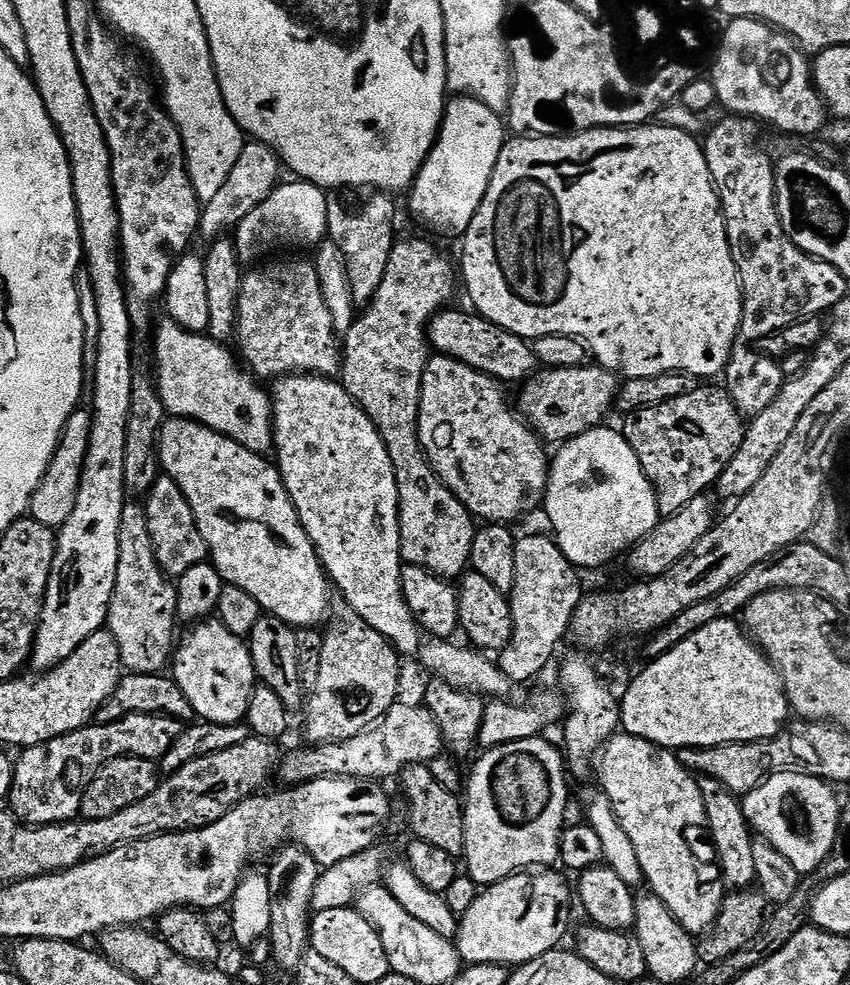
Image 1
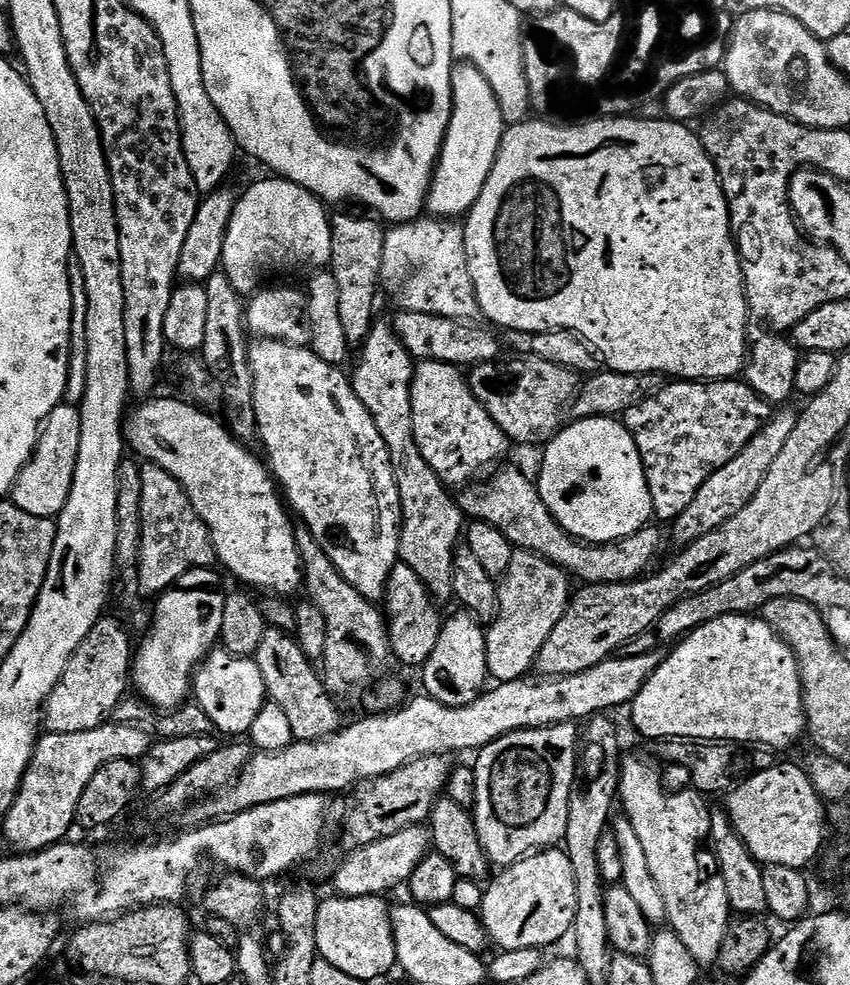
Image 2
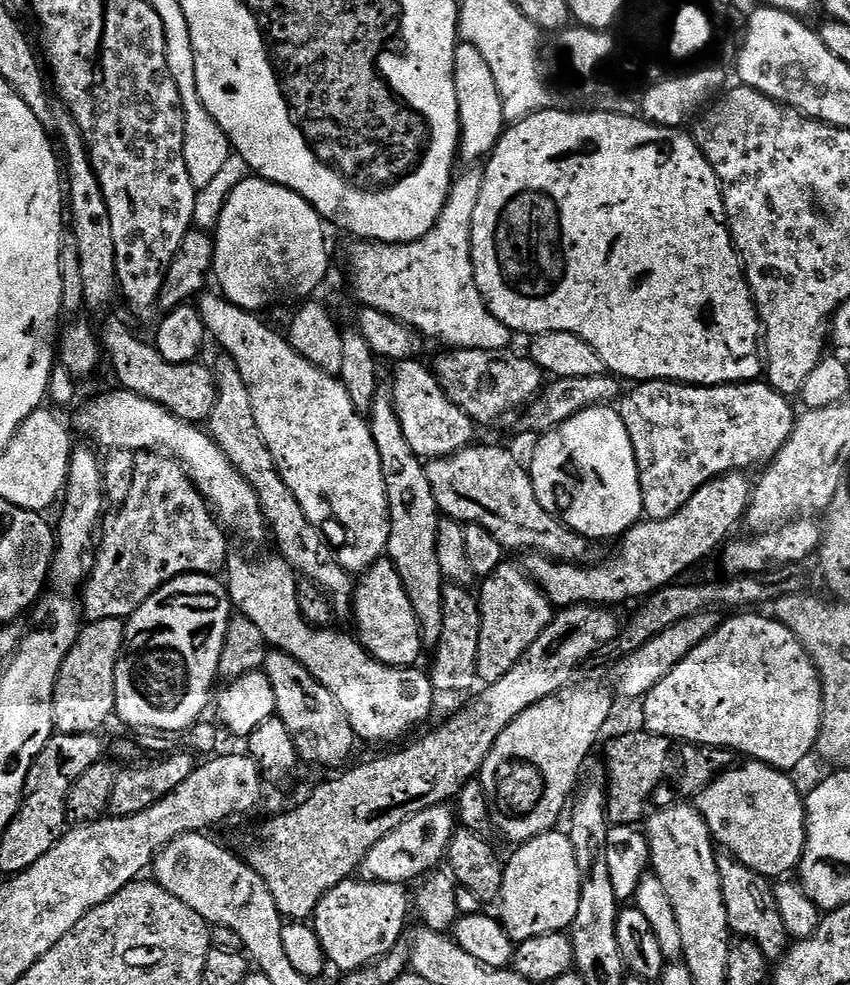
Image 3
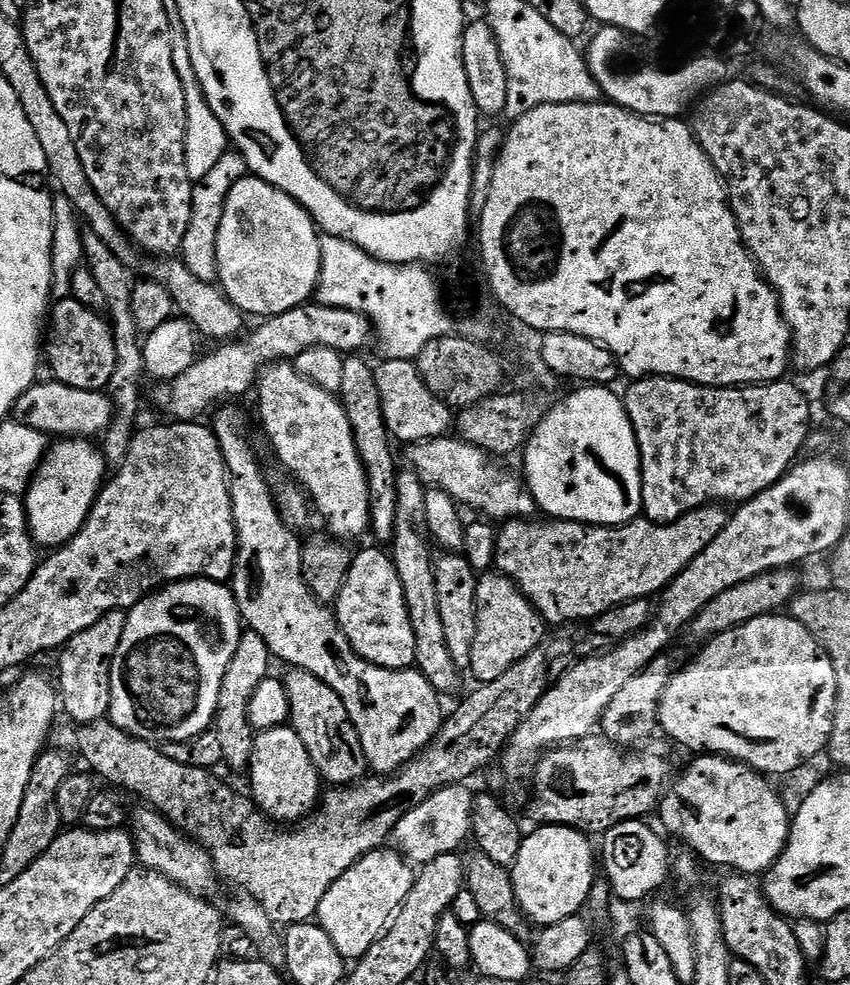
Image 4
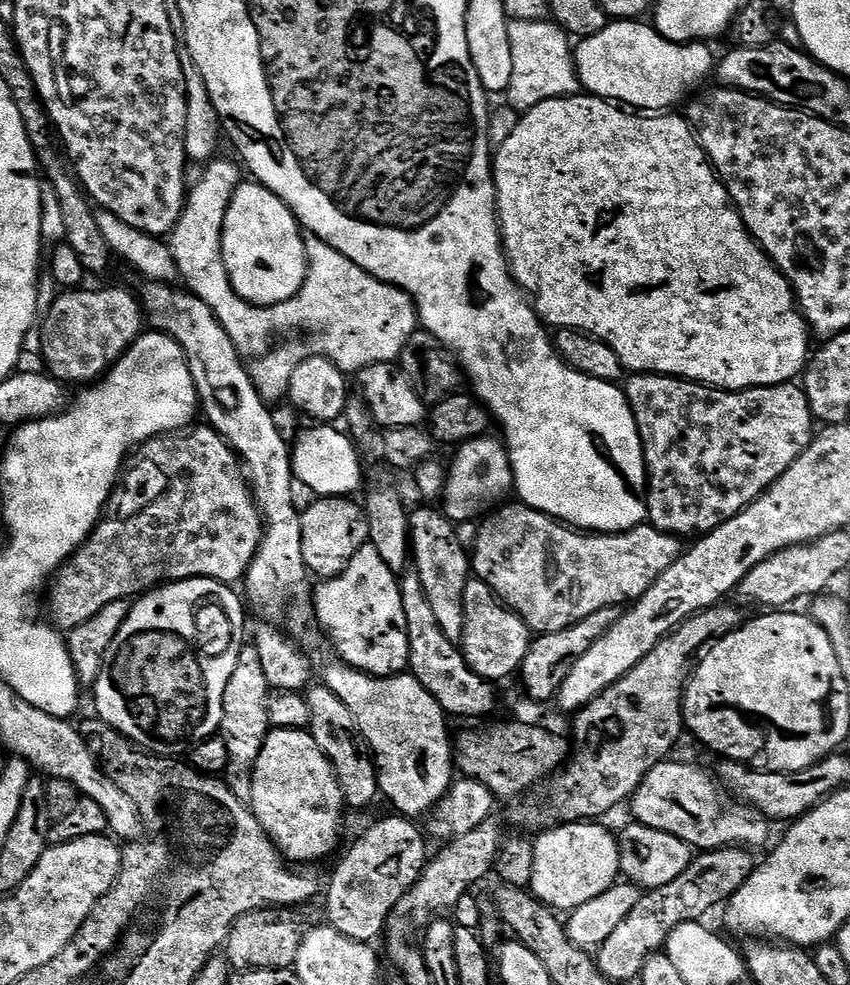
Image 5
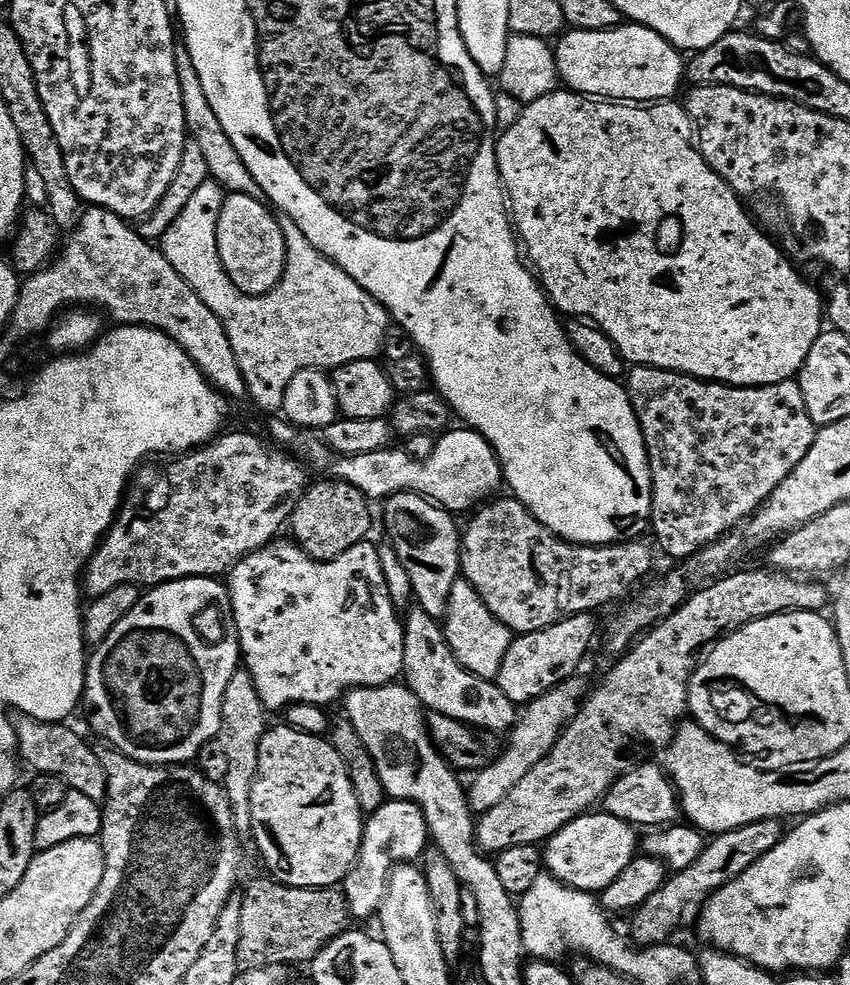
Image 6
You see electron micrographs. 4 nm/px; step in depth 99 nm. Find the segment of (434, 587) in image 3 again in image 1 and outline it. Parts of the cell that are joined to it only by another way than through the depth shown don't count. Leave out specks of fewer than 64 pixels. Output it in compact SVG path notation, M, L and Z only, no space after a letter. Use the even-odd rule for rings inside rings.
M397 239L392 245L390 262L386 262L382 284L361 311L365 312L361 316L359 313L343 333L339 374L344 388L379 430L390 454L390 462L394 466L400 495L401 561L404 564L422 566L449 582L469 571L478 524L468 507L436 477L436 472L424 456L416 427L420 417L420 387L424 368L430 359L430 345L426 339L428 321L447 305L444 303L451 296L452 268L444 261L443 254L428 240Z

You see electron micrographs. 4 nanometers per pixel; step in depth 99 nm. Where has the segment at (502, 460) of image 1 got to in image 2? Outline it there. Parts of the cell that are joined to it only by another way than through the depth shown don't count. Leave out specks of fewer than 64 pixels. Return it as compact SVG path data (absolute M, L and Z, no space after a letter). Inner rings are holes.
M433 360L419 361L412 373L410 402L418 450L440 475L440 481L445 486L463 489L479 477L476 476L479 472L487 473L493 466L499 465L499 460L510 449L508 437L496 425L494 418L490 418L482 402L478 402L465 373L457 365Z

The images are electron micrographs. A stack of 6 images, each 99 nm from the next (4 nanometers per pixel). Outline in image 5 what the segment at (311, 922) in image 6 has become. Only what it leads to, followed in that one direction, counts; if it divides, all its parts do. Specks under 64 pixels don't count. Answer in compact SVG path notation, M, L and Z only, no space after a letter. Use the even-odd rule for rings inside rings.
M260 908L257 912L247 912L232 923L226 941L228 963L233 969L250 968L291 968L298 954L299 944L306 931L300 925L299 911L290 908Z

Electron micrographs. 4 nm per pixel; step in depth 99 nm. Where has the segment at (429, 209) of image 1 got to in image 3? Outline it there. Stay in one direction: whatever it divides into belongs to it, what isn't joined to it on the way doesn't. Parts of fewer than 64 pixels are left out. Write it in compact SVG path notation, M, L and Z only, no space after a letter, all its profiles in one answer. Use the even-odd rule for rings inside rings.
M461 43L457 47L454 58L454 84L460 110L459 159L472 160L468 162L483 161L504 135L506 121L502 114L502 98L498 94L498 82L494 80L494 70L490 68L490 62L486 62L486 58L475 43Z

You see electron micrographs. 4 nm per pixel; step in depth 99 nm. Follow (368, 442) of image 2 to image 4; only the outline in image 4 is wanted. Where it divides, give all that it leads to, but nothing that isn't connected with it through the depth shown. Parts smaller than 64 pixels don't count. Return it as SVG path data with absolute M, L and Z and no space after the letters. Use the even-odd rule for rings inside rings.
M144 258L140 264L139 275L149 280L155 280L168 291L175 311L185 320L191 320L197 333L209 336L215 342L228 342L241 335L245 317L240 309L228 301L227 296L215 283L207 284L202 278L194 278L190 270L180 258ZM277 362L261 375L258 381L260 392L260 420L264 423L264 432L272 443L278 459L284 463L289 477L294 478L297 485L302 486L309 501L320 511L322 519L328 523L327 531L337 540L353 542L363 532L369 531L370 502L368 501L368 479L358 454L358 446L354 442L354 434L350 426L350 418L346 418L344 405L333 393L322 390L322 386L314 386L314 382L298 374L295 367L288 362Z

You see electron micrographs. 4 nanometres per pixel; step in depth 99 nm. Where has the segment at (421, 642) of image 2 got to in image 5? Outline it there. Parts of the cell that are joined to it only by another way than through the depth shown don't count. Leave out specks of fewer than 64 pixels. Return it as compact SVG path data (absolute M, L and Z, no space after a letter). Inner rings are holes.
M370 542L365 544L362 550L358 550L358 554L354 554L354 558L350 558L350 562L346 566L346 570L342 570L342 574L338 574L333 580L326 580L315 585L314 596L316 592L316 612L314 608L314 616L318 621L319 627L322 629L323 635L333 644L335 655L339 656L345 664L349 664L351 668L357 668L359 672L366 672L370 676L379 676L387 678L390 676L401 675L408 668L408 655L410 654L410 642L406 634L406 610L402 610L402 594L400 593L400 580L397 573L390 570L390 566L386 566L386 562L382 562L382 554L378 554L378 550Z

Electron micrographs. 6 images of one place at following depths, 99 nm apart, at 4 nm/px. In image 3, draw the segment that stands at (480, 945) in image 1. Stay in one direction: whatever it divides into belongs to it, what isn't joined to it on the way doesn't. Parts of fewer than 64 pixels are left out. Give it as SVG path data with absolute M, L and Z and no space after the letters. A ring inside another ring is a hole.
M553 830L542 834L533 840L527 840L525 844L519 845L515 849L516 853L513 854L509 860L504 864L504 881L500 887L500 894L498 897L498 905L500 904L500 912L498 911L498 919L504 926L505 932L513 942L521 940L529 940L530 938L538 938L542 934L550 934L551 932L564 932L571 929L574 922L574 914L578 914L578 894L580 893L580 875L578 874L578 858L574 858L574 846L570 842L570 838L563 831Z

